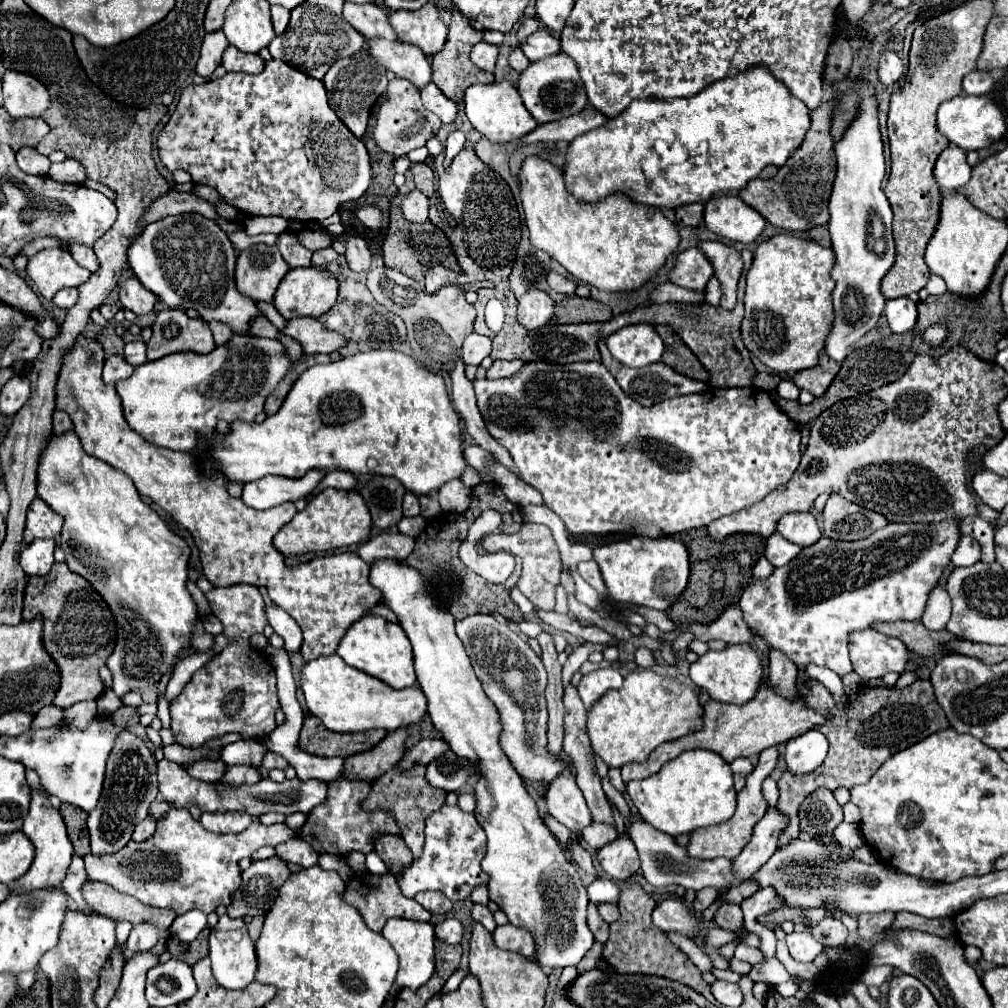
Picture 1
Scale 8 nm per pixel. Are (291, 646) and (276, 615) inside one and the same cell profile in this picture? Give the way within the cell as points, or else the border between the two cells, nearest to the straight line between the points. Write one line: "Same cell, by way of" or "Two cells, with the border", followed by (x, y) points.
Same cell, by way of (283, 631)

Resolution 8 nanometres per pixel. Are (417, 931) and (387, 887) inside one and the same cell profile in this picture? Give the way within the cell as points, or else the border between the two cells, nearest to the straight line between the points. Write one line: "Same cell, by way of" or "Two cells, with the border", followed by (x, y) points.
Two cells, with the border (381, 933), (384, 924), (386, 924), (386, 922), (390, 918), (405, 918), (406, 920), (433, 922)

